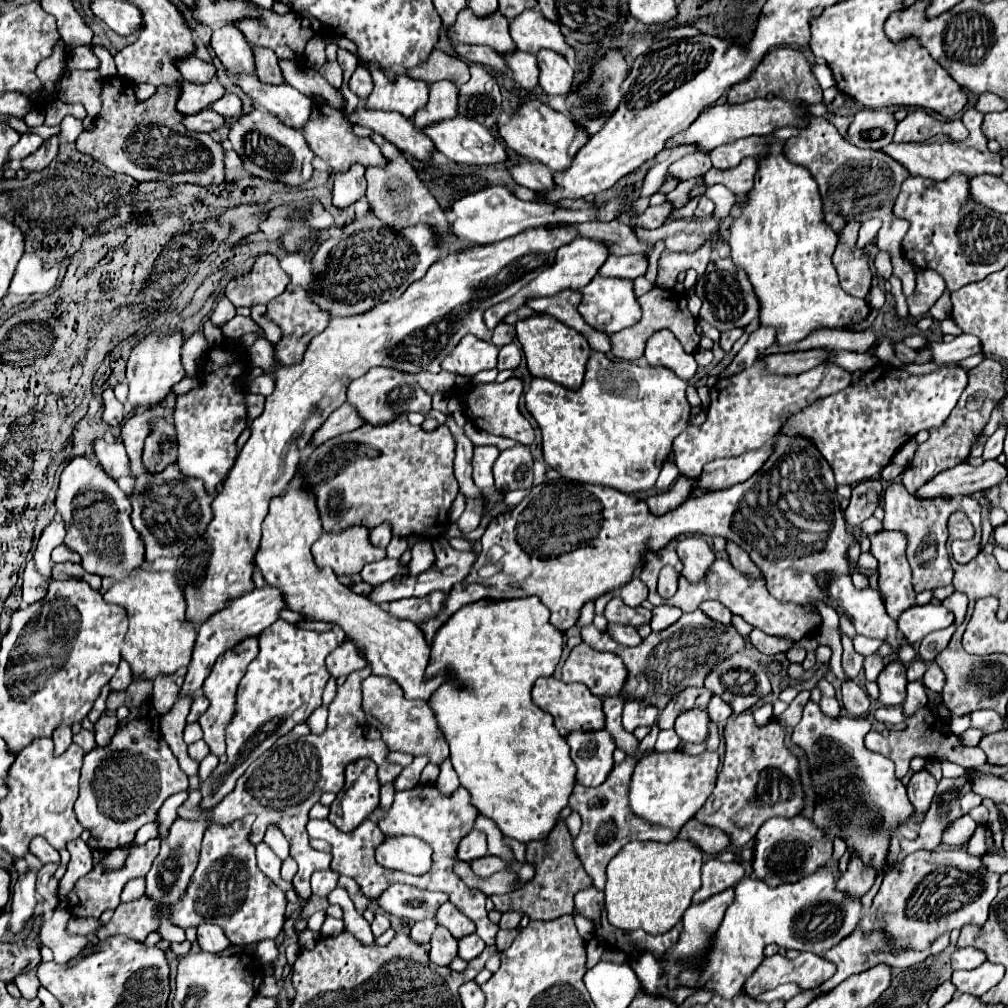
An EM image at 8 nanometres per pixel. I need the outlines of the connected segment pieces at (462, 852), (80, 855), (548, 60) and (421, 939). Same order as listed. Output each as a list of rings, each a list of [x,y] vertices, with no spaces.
[[[472,829],[458,845],[458,859],[462,861],[472,861],[478,859],[480,855],[486,855],[486,835],[482,831]]]
[[[82,839],[70,841],[68,843],[68,851],[70,851],[70,863],[68,863],[68,869],[66,869],[64,877],[58,883],[58,897],[60,897],[60,901],[68,901],[68,893],[72,891],[74,883],[80,877],[84,877],[86,873],[90,873],[92,867],[94,867],[92,849]]]
[[[542,49],[538,55],[540,87],[546,95],[568,95],[574,83],[574,69],[556,51]]]
[[[424,919],[424,921],[418,921],[412,925],[412,931],[410,931],[410,939],[420,943],[420,945],[426,945],[430,943],[432,939],[432,931],[436,929],[436,919]]]

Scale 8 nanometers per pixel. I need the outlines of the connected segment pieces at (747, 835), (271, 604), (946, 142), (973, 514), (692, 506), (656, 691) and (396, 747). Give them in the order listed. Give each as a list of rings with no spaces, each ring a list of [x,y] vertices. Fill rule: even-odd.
[[[752,713],[730,717],[724,727],[726,757],[716,787],[696,819],[704,825],[726,831],[732,847],[746,845],[760,825],[770,817],[792,817],[802,809],[798,785],[798,761],[784,747],[784,729],[772,719],[764,727],[754,723]]]
[[[266,585],[264,589],[256,589],[250,595],[246,595],[244,599],[236,599],[234,603],[230,603],[230,607],[218,611],[216,615],[212,615],[204,625],[200,625],[198,629],[198,637],[194,643],[194,651],[192,651],[192,659],[188,665],[188,675],[184,679],[184,685],[178,691],[178,697],[192,697],[198,695],[202,689],[204,679],[208,677],[208,671],[212,669],[212,663],[228,649],[232,649],[236,643],[240,643],[240,639],[248,639],[248,637],[256,637],[260,635],[262,629],[266,629],[268,625],[272,625],[278,619],[278,611],[284,609],[284,597],[276,587]]]
[[[964,109],[962,111],[960,119],[962,119],[964,125],[968,125],[968,131],[970,131],[970,135],[964,143],[952,141],[946,135],[936,135],[936,137],[922,141],[922,143],[890,143],[882,151],[886,151],[892,159],[902,163],[912,175],[920,175],[920,177],[926,177],[926,179],[932,179],[932,181],[944,181],[952,173],[962,173],[962,175],[968,175],[968,177],[974,177],[978,173],[990,173],[990,175],[1000,177],[1004,173],[1004,167],[1002,167],[1000,155],[990,153],[988,147],[986,147],[988,139],[984,137],[984,133],[980,129],[982,117],[984,115],[976,109]]]
[[[890,483],[884,491],[884,529],[898,529],[908,535],[908,561],[912,567],[912,585],[916,593],[922,591],[934,591],[938,587],[952,583],[952,567],[950,557],[946,551],[946,539],[948,539],[948,517],[950,511],[962,511],[972,521],[974,529],[980,531],[980,505],[972,497],[952,497],[952,499],[918,499],[914,495],[908,495],[902,483]]]
[[[780,435],[764,467],[748,481],[716,495],[692,495],[666,515],[652,515],[646,501],[610,487],[588,483],[574,483],[572,487],[570,481],[546,481],[532,487],[514,509],[500,513],[486,527],[480,539],[482,551],[470,575],[452,589],[442,615],[422,625],[426,641],[432,641],[438,627],[454,611],[482,597],[514,599],[536,595],[550,609],[550,623],[566,631],[576,625],[586,601],[622,589],[644,567],[648,553],[660,553],[672,539],[694,533],[724,537],[750,553],[776,599],[808,609],[814,609],[812,599],[818,599],[836,613],[846,615],[858,635],[882,639],[892,649],[906,643],[896,621],[888,617],[882,597],[870,587],[856,589],[852,585],[848,549],[856,543],[856,535],[848,531],[844,521],[828,461],[802,435]],[[494,545],[504,549],[500,571],[492,577],[480,577],[478,569],[490,563],[488,549]],[[556,557],[560,561],[544,561]],[[820,573],[828,577],[824,587],[816,583]],[[560,609],[568,611],[566,619],[560,617]]]
[[[700,609],[684,613],[676,623],[672,623],[672,627],[666,627],[660,633],[650,633],[638,647],[618,647],[618,643],[614,643],[606,633],[600,633],[594,625],[582,631],[582,639],[596,651],[610,651],[620,655],[620,659],[626,665],[628,677],[624,681],[622,691],[618,695],[604,697],[606,731],[614,737],[614,743],[618,747],[624,747],[622,745],[624,737],[618,737],[624,735],[622,709],[626,697],[622,693],[628,693],[632,699],[650,701],[656,709],[662,711],[672,701],[672,695],[684,691],[686,687],[702,687],[704,679],[708,677],[708,671],[712,671],[716,663],[722,663],[724,659],[730,659],[736,653],[746,653],[746,641],[742,635],[738,635],[732,623],[728,627],[718,625],[716,621],[708,619],[708,615],[704,615],[704,611]],[[728,639],[732,639],[732,643],[728,643]]]
[[[370,675],[362,683],[362,695],[364,695],[364,713],[366,713],[366,723],[374,729],[380,731],[382,741],[388,745],[390,751],[402,751],[410,753],[414,757],[426,755],[430,763],[440,765],[448,757],[448,745],[444,739],[440,739],[440,731],[436,731],[436,719],[434,713],[430,711],[426,701],[408,701],[404,697],[402,687],[388,677],[378,677]]]

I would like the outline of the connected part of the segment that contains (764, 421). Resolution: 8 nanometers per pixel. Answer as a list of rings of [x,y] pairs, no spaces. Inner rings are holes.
[[[754,363],[750,369],[732,375],[728,379],[718,379],[710,389],[710,405],[706,421],[698,427],[682,431],[674,439],[674,461],[680,473],[688,479],[696,479],[702,473],[702,467],[714,459],[736,457],[744,451],[760,449],[764,443],[770,443],[784,419],[802,411],[812,401],[842,391],[850,385],[850,373],[838,365],[818,365],[812,371],[800,375],[770,375],[760,363]]]

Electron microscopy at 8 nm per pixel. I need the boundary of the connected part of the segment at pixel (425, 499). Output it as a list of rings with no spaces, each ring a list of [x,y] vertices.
[[[400,415],[400,419],[388,425],[362,425],[352,433],[328,439],[298,465],[296,477],[300,477],[306,485],[306,491],[314,495],[324,533],[340,533],[352,525],[374,529],[380,523],[390,523],[394,537],[424,535],[426,539],[434,539],[442,537],[450,527],[448,511],[458,493],[458,483],[452,467],[454,449],[456,443],[446,425],[428,433],[422,427],[412,425],[406,415]]]

